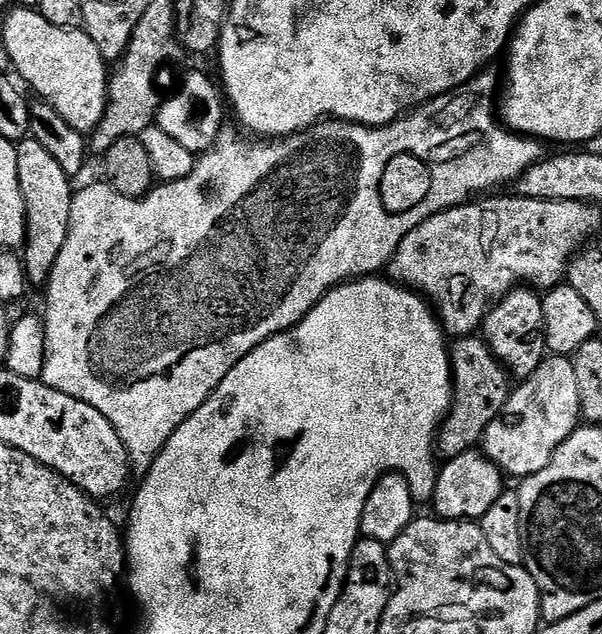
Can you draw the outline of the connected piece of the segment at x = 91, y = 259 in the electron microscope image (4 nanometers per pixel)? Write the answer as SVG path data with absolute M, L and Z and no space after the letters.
M492 69L477 71L476 75L466 81L460 87L455 87L453 91L448 91L444 95L434 97L429 103L421 103L418 107L413 107L403 117L394 123L388 124L386 127L367 127L361 123L347 123L344 119L327 118L319 123L315 123L303 133L295 135L285 135L283 137L272 137L267 141L252 141L256 143L248 143L245 147L223 147L217 145L211 151L201 154L196 160L196 167L190 174L181 179L176 179L172 183L160 183L153 186L152 190L144 196L143 199L131 199L122 193L118 193L107 182L92 183L89 187L84 187L75 192L72 196L72 208L70 209L70 229L66 237L66 245L62 245L62 253L58 257L58 261L54 265L54 269L48 272L48 281L46 290L48 290L48 308L42 311L44 321L44 340L46 341L46 349L44 350L44 374L42 382L48 387L58 389L58 393L66 393L70 397L78 397L78 401L86 401L86 405L94 405L94 409L98 409L98 413L102 413L102 417L106 417L106 421L110 421L110 425L114 425L114 429L118 429L118 437L122 437L122 445L126 445L126 453L128 454L128 462L133 472L137 471L137 476L143 477L148 474L152 463L158 457L158 453L166 445L166 441L170 441L170 437L182 424L189 419L194 412L212 396L212 391L222 381L222 377L226 377L226 373L230 373L230 369L234 369L234 365L238 365L238 361L242 361L242 357L246 357L258 345L262 345L270 337L274 337L283 331L289 331L292 327L298 326L303 319L310 313L310 309L314 309L314 305L318 301L322 301L324 294L334 287L340 286L342 283L349 282L353 279L361 277L372 277L377 273L383 272L388 266L388 262L394 257L394 253L398 249L398 245L402 245L402 241L406 237L406 233L410 233L414 229L418 229L418 225L422 225L422 221L426 221L430 217L434 217L443 211L449 211L451 207L459 207L471 200L473 197L483 196L491 187L496 187L499 183L515 184L516 180L524 174L526 169L530 169L539 159L545 158L546 151L543 151L541 144L537 140L519 134L504 126L503 122L492 112L492 102L497 102L498 92L502 87L502 79L492 72Z

